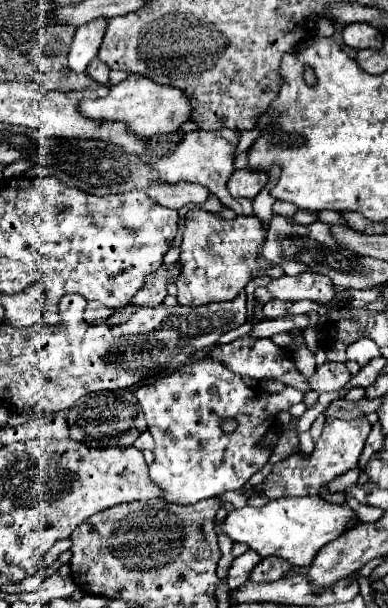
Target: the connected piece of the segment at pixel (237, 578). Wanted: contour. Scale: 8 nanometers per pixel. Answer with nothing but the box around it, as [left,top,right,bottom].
[228,551,262,587]

